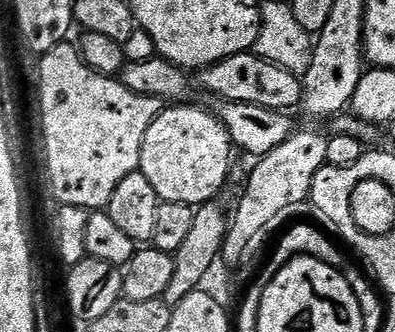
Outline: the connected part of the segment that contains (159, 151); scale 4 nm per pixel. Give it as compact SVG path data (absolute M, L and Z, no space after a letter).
M171 104L156 116L141 144L138 170L153 184L160 202L201 207L220 197L231 170L233 147L229 132L214 113L199 106Z

